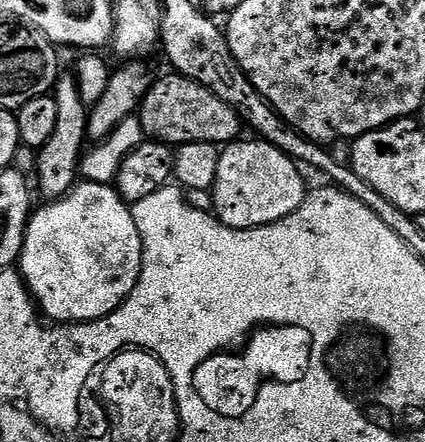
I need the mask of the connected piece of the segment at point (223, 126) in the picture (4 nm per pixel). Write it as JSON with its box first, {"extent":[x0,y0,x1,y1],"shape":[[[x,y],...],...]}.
{"extent":[138,75,242,147],"shape":[[[171,75],[153,80],[152,88],[140,103],[138,116],[145,138],[165,141],[179,147],[186,143],[210,143],[223,147],[241,136],[242,120],[235,110],[218,99],[202,83],[190,78]]]}

